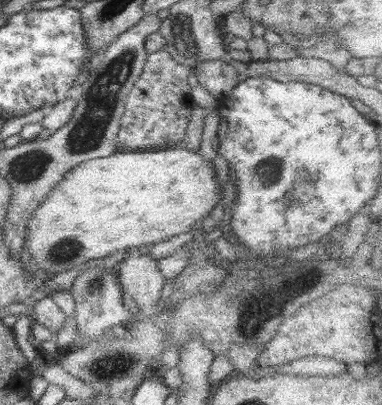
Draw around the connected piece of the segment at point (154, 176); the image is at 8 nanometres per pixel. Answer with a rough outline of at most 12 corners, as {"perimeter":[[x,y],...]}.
{"perimeter":[[175,147],[79,164],[29,219],[58,275],[185,239],[219,199]]}

